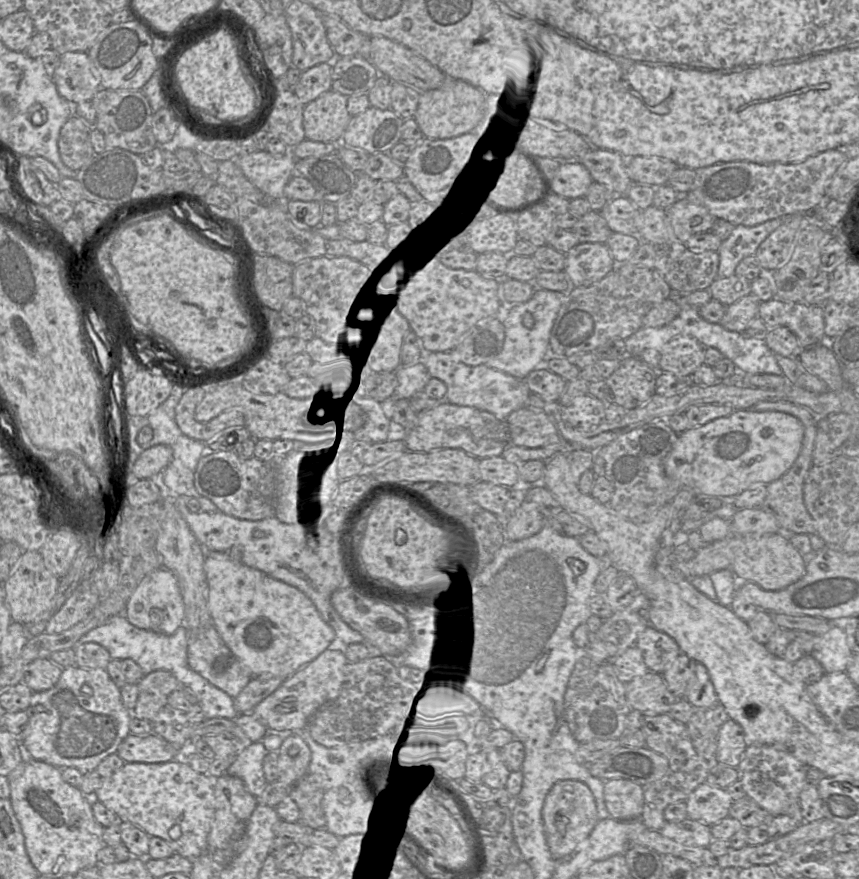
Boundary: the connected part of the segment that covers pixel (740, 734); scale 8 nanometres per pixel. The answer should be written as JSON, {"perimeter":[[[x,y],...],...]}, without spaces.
{"perimeter":[[[730,719],[720,728],[714,763],[737,768],[747,747],[742,726]]]}

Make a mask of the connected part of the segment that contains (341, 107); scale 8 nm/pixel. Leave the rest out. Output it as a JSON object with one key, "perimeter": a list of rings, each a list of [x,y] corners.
{"perimeter":[[[328,90],[305,104],[303,128],[307,140],[341,143],[351,115],[347,110],[348,97]]]}

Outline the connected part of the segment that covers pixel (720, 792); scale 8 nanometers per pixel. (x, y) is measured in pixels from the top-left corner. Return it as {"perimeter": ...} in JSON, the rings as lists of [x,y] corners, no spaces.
{"perimeter":[[[703,783],[685,803],[688,818],[712,826],[729,817],[733,801],[726,789]]]}

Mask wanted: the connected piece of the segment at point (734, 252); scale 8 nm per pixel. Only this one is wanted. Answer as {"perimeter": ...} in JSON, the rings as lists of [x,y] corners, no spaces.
{"perimeter":[[[781,216],[755,226],[736,225],[717,251],[719,255],[717,278],[734,275],[739,262],[745,257],[755,255],[759,245],[790,218],[791,216]]]}

